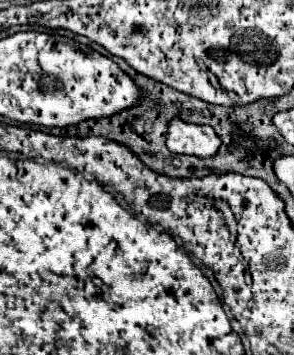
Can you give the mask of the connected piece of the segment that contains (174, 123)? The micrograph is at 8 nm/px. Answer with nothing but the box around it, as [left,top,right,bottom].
[167,117,221,157]

